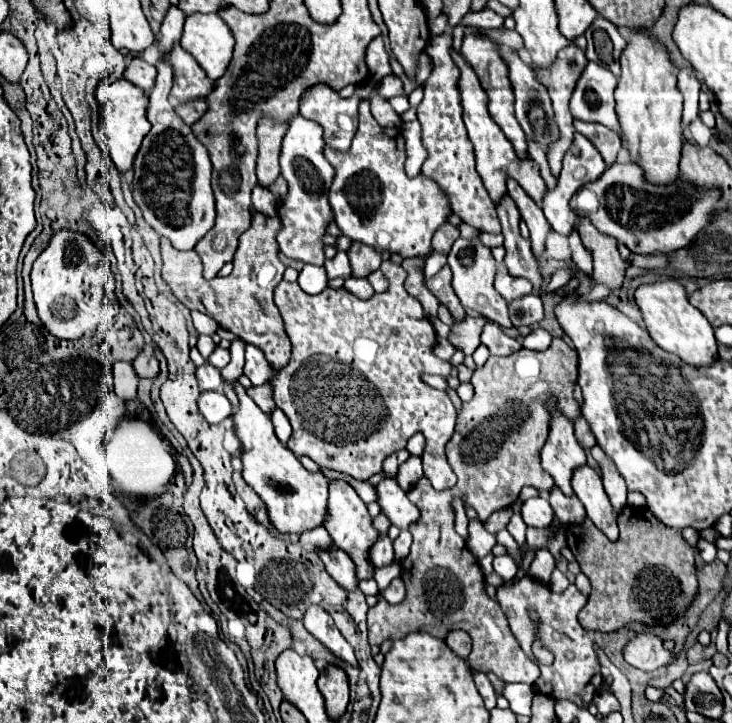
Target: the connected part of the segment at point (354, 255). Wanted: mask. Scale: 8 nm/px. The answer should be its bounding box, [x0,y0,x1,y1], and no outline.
[347,243,381,277]

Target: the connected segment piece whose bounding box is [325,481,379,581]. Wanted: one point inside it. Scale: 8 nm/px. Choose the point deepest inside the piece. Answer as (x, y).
(348, 521)

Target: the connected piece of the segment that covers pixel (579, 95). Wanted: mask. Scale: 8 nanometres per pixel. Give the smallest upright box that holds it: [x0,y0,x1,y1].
[571,63,623,139]

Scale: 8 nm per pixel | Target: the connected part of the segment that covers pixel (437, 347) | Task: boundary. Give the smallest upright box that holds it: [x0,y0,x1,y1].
[433,337,456,361]

